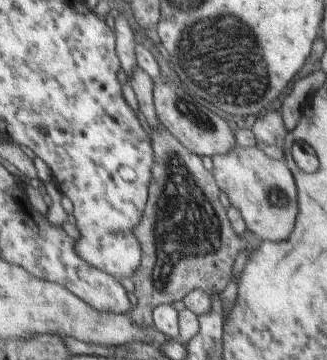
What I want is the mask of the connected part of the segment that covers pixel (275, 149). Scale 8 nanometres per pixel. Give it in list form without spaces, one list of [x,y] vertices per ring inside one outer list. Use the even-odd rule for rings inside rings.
[[[278,111],[264,112],[264,116],[256,118],[251,131],[255,136],[256,146],[271,159],[282,159],[282,142],[284,130],[282,126],[282,117]]]

